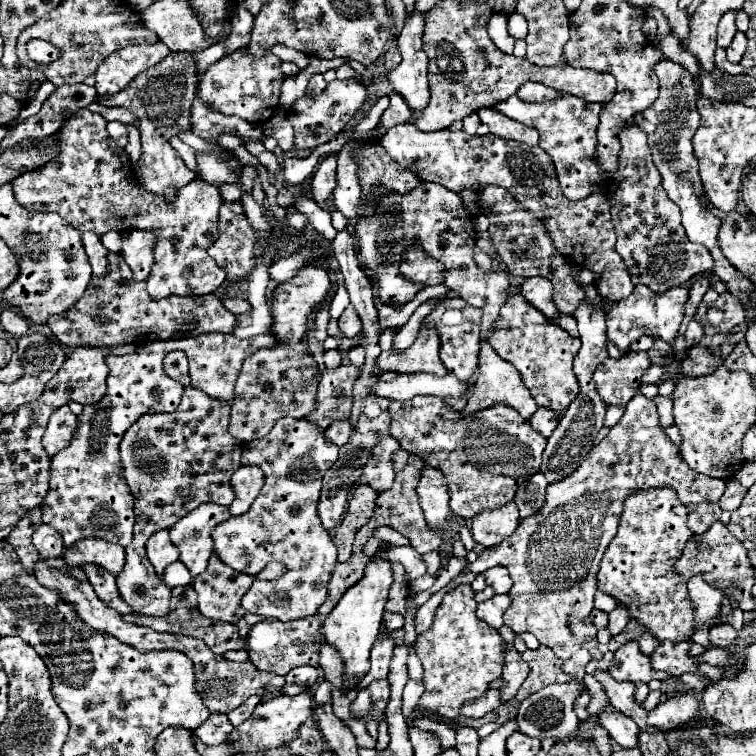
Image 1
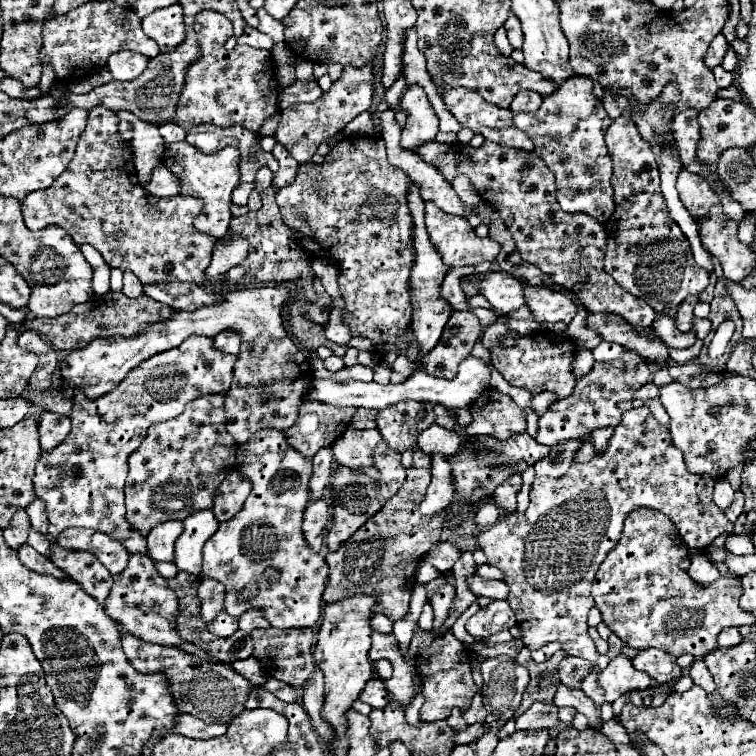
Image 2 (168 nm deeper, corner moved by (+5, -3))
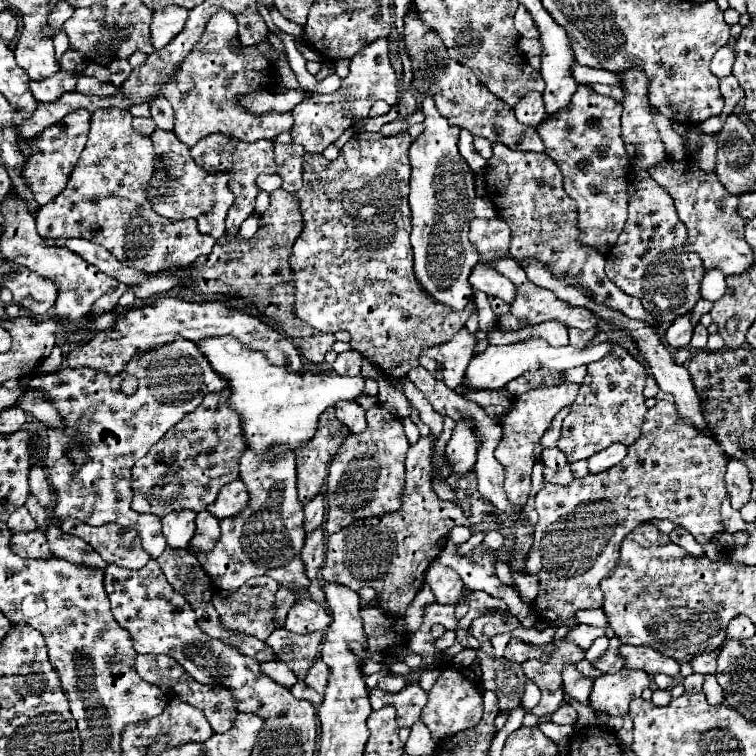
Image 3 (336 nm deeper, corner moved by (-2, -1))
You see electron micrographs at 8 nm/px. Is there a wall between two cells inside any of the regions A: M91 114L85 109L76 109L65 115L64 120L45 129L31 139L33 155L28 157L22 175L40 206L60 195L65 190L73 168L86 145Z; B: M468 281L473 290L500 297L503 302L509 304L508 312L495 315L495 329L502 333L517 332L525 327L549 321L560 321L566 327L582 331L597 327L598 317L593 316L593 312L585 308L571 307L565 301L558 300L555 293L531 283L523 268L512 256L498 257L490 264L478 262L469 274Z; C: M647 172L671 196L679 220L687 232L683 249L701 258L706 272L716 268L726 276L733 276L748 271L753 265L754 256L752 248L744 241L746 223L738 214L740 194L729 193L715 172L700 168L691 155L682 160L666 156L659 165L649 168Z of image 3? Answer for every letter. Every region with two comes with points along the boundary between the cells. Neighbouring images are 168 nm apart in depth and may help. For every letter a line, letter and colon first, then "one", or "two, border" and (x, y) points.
A: one
B: two, border (489, 266), (512, 283), (515, 294), (509, 304)
C: one

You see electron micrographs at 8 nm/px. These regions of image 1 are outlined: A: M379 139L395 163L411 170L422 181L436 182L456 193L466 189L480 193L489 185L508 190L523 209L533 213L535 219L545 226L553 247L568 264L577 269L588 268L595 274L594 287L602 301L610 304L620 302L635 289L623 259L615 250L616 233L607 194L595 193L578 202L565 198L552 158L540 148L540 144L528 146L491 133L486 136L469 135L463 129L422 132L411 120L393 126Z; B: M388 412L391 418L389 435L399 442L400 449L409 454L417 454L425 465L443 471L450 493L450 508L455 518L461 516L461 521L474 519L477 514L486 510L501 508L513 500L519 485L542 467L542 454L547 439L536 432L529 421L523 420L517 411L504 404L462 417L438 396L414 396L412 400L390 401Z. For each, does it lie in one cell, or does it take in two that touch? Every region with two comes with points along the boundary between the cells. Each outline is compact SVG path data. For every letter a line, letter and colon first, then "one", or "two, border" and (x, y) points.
A: one
B: one

